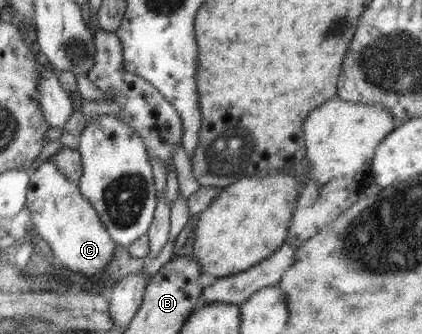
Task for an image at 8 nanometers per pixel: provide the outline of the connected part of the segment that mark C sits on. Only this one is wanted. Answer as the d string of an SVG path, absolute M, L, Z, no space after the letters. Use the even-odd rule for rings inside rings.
M49 159L35 171L30 171L30 177L26 206L31 212L36 233L49 244L55 259L67 270L87 277L105 273L103 270L113 259L117 244L107 233L92 203L80 193L77 183L67 180Z

